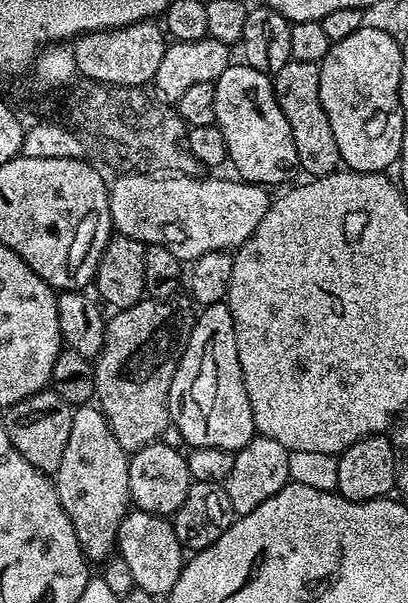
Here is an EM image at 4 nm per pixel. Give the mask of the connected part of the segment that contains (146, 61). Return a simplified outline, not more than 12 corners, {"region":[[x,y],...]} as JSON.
{"region":[[153,19],[73,41],[87,81],[153,81],[168,37]]}

